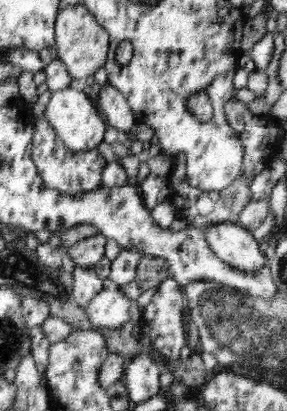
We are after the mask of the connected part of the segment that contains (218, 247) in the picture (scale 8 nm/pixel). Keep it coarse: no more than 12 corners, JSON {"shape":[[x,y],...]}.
{"shape":[[238,222],[205,228],[214,255],[244,273],[269,262]]}

